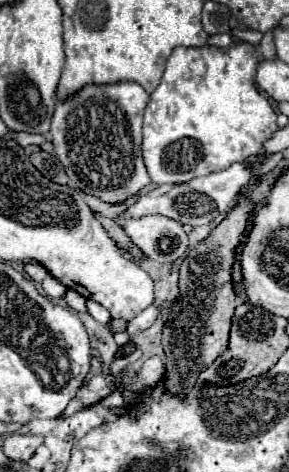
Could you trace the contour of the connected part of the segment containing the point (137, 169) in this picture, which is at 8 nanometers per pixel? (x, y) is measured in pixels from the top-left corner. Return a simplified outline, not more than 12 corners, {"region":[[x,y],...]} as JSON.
{"region":[[88,85],[56,105],[70,185],[122,201],[150,183],[148,93]]}

